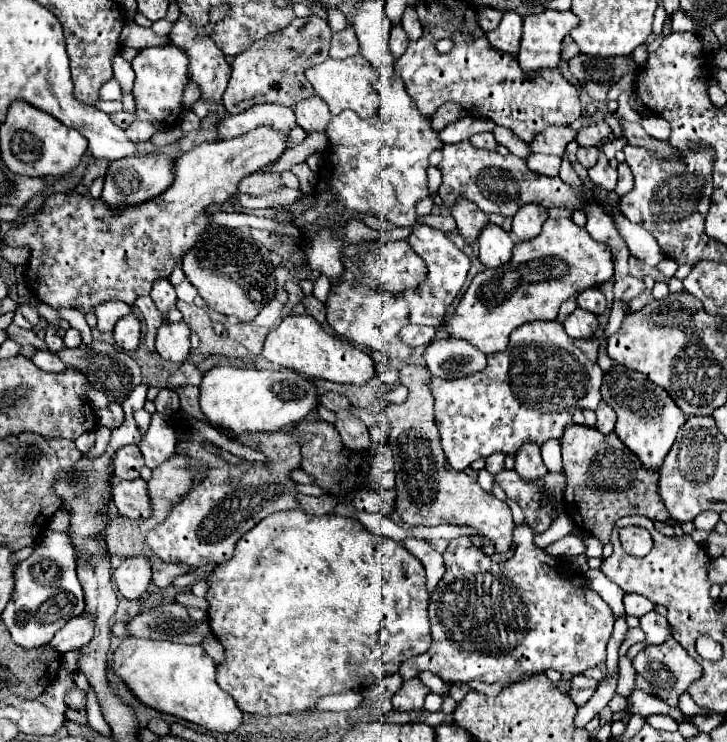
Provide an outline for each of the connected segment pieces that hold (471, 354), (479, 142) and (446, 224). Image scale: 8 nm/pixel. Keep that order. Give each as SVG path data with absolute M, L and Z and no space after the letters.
M434 340L424 352L426 368L438 378L462 378L486 366L486 356L464 340Z
M486 132L486 134L474 134L474 136L470 136L470 142L474 146L486 148L486 150L496 150L496 146L498 146L498 142L494 140L494 136L490 132Z
M428 214L428 216L419 217L418 220L428 224L428 226L432 226L432 228L436 228L436 230L442 230L444 234L456 230L456 220L450 214L438 214L438 216Z

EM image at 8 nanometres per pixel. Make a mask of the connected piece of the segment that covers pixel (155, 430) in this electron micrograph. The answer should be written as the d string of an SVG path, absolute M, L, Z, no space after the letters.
M152 414L152 424L138 444L146 458L148 468L158 468L162 462L166 462L176 452L176 432L168 416Z

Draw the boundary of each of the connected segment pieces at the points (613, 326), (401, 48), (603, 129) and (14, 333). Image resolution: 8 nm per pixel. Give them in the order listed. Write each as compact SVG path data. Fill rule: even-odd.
M614 300L612 302L612 310L610 310L610 322L606 326L606 336L612 336L620 328L624 316L626 316L626 308L624 308L622 300Z
M398 24L392 28L392 36L390 36L390 52L394 52L394 58L402 56L402 52L406 52L406 46L408 46L408 36L404 32L404 28Z
M598 122L598 124L592 124L592 126L586 126L578 132L578 138L576 142L580 146L600 146L608 136L612 134L610 126L606 122Z
M14 322L8 326L8 328L4 328L6 330L6 334L8 334L8 338L10 340L14 340L14 342L18 342L18 344L30 344L30 346L34 346L34 348L40 348L40 350L48 350L46 348L46 342L44 340L40 340L32 330L24 330L24 328L18 328Z

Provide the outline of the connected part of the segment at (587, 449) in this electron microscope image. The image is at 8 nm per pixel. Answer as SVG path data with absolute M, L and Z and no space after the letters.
M568 424L560 436L562 462L564 462L564 504L572 522L598 538L602 544L610 542L610 532L616 520L632 514L642 514L650 520L666 522L670 518L662 498L658 496L656 482L658 472L648 472L638 456L634 456L620 438L612 434L600 434L596 428Z

